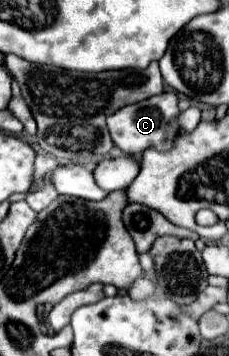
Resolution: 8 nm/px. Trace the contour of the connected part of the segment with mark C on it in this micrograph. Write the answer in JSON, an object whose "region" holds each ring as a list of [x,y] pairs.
{"region":[[[160,93],[136,105],[118,109],[114,115],[108,117],[108,129],[114,145],[118,145],[124,151],[124,155],[142,155],[144,149],[150,147],[156,147],[158,151],[168,151],[170,145],[176,141],[176,135],[180,135],[178,117],[180,109],[176,93]]]}

